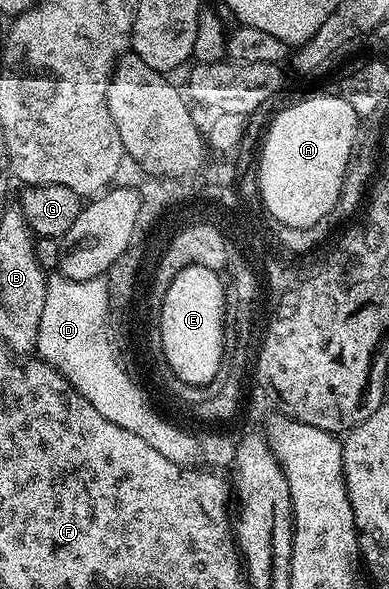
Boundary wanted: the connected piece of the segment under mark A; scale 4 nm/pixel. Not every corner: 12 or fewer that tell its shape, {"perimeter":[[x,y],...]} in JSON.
{"perimeter":[[324,93],[272,116],[259,147],[264,214],[332,216],[359,116]]}

